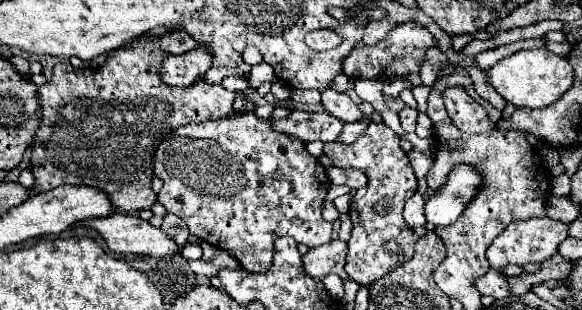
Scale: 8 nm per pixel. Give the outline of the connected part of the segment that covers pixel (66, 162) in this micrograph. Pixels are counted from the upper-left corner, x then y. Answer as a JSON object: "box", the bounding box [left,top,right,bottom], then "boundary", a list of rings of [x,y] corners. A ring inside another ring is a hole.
{"box":[32,31,236,211],"boundary":[[[184,31],[164,33],[158,39],[140,39],[124,45],[108,57],[108,61],[94,69],[74,69],[70,63],[58,63],[54,67],[52,81],[38,87],[42,125],[32,145],[32,173],[36,177],[34,193],[46,193],[60,185],[90,185],[98,187],[110,197],[114,207],[126,211],[150,209],[156,203],[156,195],[150,189],[152,183],[152,157],[158,143],[176,127],[188,125],[190,121],[202,123],[208,119],[228,117],[236,99],[234,91],[226,91],[222,85],[206,83],[198,79],[192,87],[168,87],[160,81],[160,65],[164,55],[182,55],[198,49],[196,43]]]}

